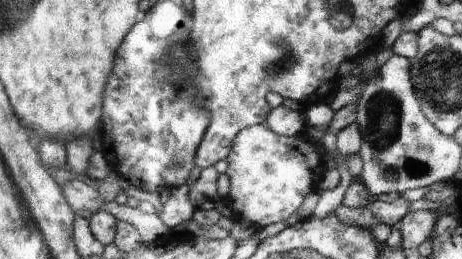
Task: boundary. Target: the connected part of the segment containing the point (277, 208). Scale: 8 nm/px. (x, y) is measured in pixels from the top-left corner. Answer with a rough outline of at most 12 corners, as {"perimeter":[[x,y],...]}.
{"perimeter":[[243,128],[228,206],[263,228],[303,204],[315,174],[293,139]]}

